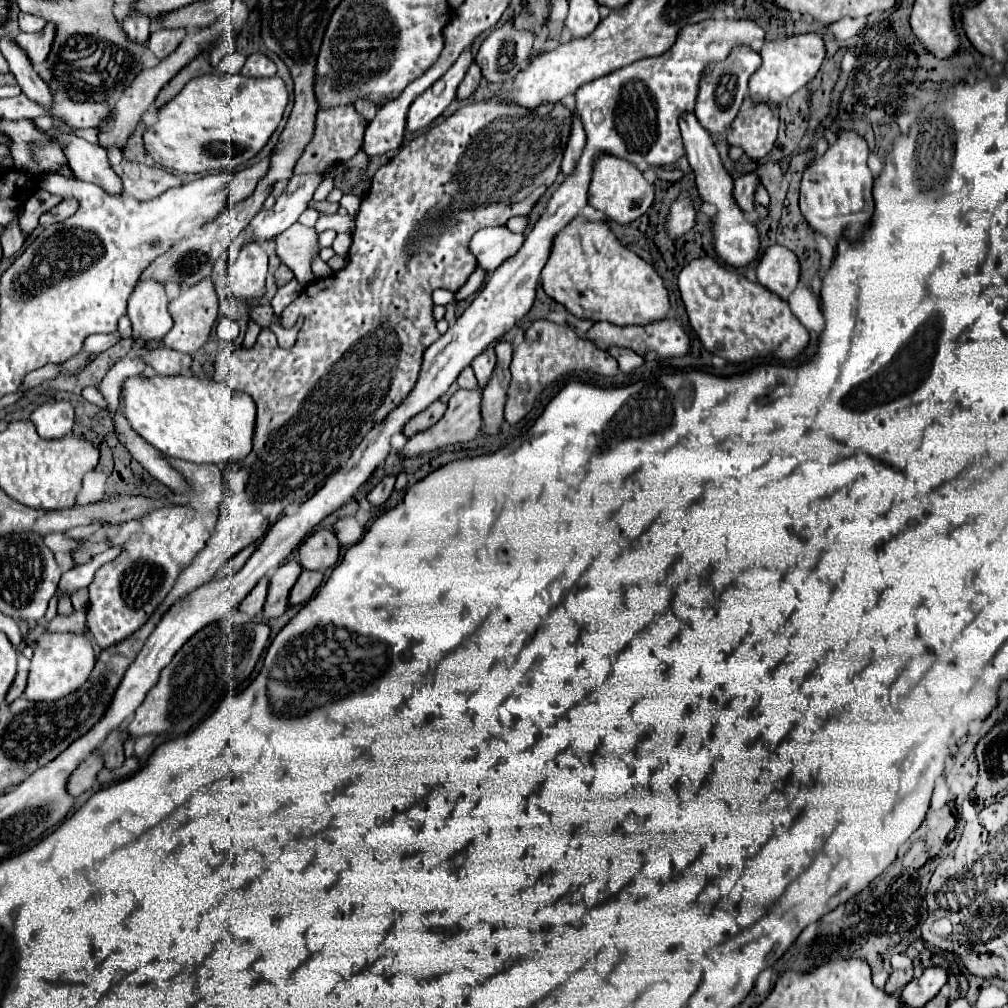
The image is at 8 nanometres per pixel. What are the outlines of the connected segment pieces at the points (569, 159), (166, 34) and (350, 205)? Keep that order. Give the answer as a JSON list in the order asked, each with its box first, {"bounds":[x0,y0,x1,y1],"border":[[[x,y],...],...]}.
[{"bounds":[562,114,586,174],"border":[[[574,114],[574,126],[572,126],[572,134],[570,134],[570,140],[568,140],[568,146],[564,150],[564,160],[562,160],[562,174],[570,174],[574,172],[574,166],[578,164],[578,158],[582,154],[582,148],[584,148],[584,142],[586,142],[586,134],[584,134],[584,128],[578,120],[578,116]]]},{"bounds":[148,28,186,60],"border":[[[162,28],[162,30],[156,30],[156,32],[150,34],[148,48],[154,52],[156,58],[162,60],[180,46],[184,36],[186,36],[186,30],[166,30],[166,28]]]},{"bounds":[340,194,361,217],"border":[[[345,194],[340,200],[340,205],[347,209],[350,215],[354,217],[359,212],[359,207],[361,203],[361,198],[352,194]]]}]

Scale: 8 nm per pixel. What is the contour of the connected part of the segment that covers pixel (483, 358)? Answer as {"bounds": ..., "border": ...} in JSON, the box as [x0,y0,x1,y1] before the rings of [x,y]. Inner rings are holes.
{"bounds":[472,348,496,388],"border":[[[488,348],[486,352],[482,352],[480,356],[474,358],[472,368],[474,368],[476,380],[482,388],[486,388],[486,382],[490,382],[490,374],[494,372],[494,364],[496,364],[496,356],[494,356],[492,348]]]}

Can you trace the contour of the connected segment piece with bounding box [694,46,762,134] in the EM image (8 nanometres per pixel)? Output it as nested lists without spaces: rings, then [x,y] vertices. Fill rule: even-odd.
[[[734,48],[734,52],[724,60],[724,62],[716,62],[710,64],[708,70],[702,76],[700,82],[700,94],[698,94],[698,102],[696,102],[696,118],[702,124],[704,130],[708,130],[708,134],[724,134],[728,130],[728,126],[732,124],[732,120],[736,118],[746,94],[748,94],[748,78],[752,76],[752,72],[758,70],[760,66],[760,56],[758,52],[750,50],[750,48]]]

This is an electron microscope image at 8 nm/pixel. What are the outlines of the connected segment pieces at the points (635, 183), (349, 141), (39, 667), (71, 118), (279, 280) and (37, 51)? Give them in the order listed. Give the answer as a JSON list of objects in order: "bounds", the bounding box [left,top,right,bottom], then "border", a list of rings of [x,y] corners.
[{"bounds":[588,154,654,224],"border":[[[602,154],[602,158],[594,162],[594,174],[588,190],[588,204],[604,212],[610,220],[628,224],[640,218],[650,208],[652,200],[654,200],[654,186],[642,176],[642,172],[634,164],[622,158],[614,158],[612,154]]]},{"bounds":[294,106,368,174],"border":[[[336,106],[330,110],[318,110],[314,136],[308,142],[308,146],[304,148],[302,156],[296,160],[294,174],[310,174],[310,172],[326,174],[336,164],[354,158],[354,154],[358,154],[358,150],[362,148],[362,138],[364,138],[366,126],[368,124],[362,122],[362,114],[358,114],[358,110],[354,106]]]},{"bounds":[24,634,94,702],"border":[[[44,634],[34,648],[32,664],[30,664],[30,676],[24,696],[32,702],[54,702],[58,698],[64,698],[66,694],[72,694],[86,682],[94,668],[94,650],[92,642],[84,634]]]},{"bounds":[54,100,110,128],"border":[[[56,100],[54,110],[56,116],[66,118],[74,128],[96,128],[102,118],[108,116],[110,106],[98,102],[72,102],[72,100]]]},{"bounds":[274,264,294,288],"border":[[[280,264],[280,266],[278,266],[278,270],[274,272],[274,278],[276,278],[276,284],[278,284],[278,288],[280,288],[280,286],[288,284],[288,282],[294,278],[294,274],[292,274],[292,270],[290,270],[288,266]]]},{"bounds":[14,22,54,66],"border":[[[50,22],[40,32],[34,32],[34,34],[20,32],[14,38],[14,42],[18,42],[18,46],[22,46],[22,50],[26,50],[26,54],[30,54],[30,62],[34,66],[38,66],[46,60],[52,40],[54,40],[54,24],[50,24]]]}]

